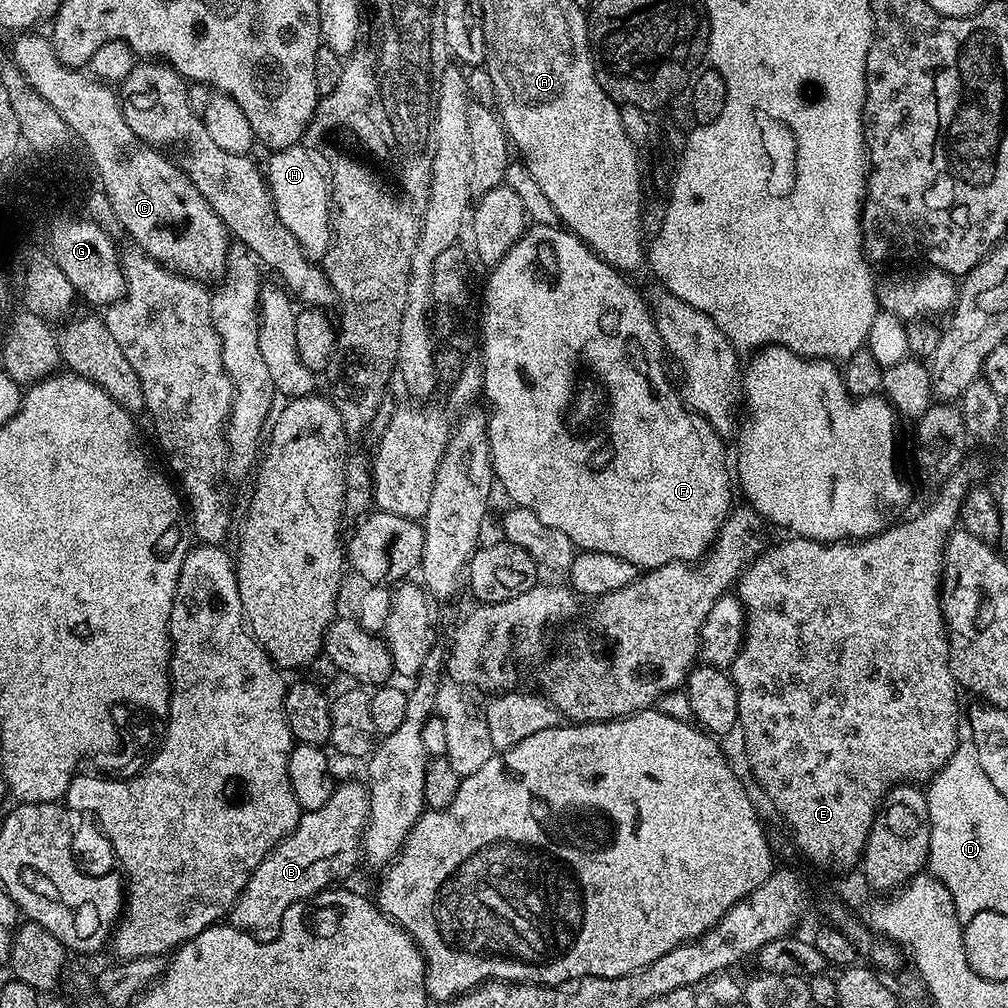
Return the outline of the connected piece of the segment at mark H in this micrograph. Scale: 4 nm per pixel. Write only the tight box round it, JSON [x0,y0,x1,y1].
[266,142,333,262]

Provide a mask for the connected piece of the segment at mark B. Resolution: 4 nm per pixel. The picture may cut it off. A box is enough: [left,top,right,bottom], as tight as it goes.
[227,781,370,940]

